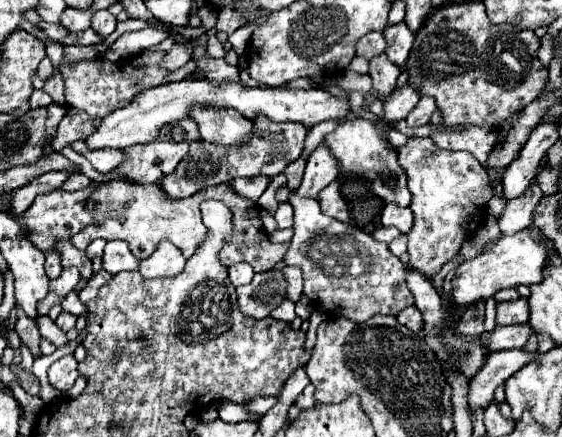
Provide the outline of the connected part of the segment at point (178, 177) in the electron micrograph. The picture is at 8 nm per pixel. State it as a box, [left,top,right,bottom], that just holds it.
[160,118,306,198]

